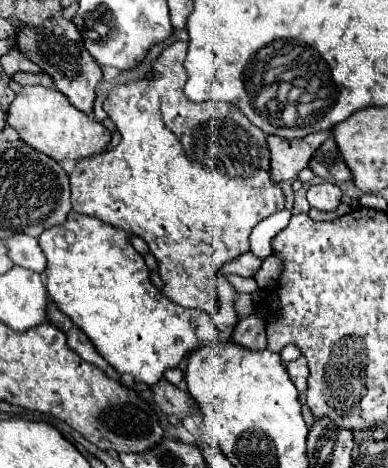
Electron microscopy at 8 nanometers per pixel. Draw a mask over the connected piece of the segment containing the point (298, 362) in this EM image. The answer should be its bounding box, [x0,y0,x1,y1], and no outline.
[286,357,308,393]

